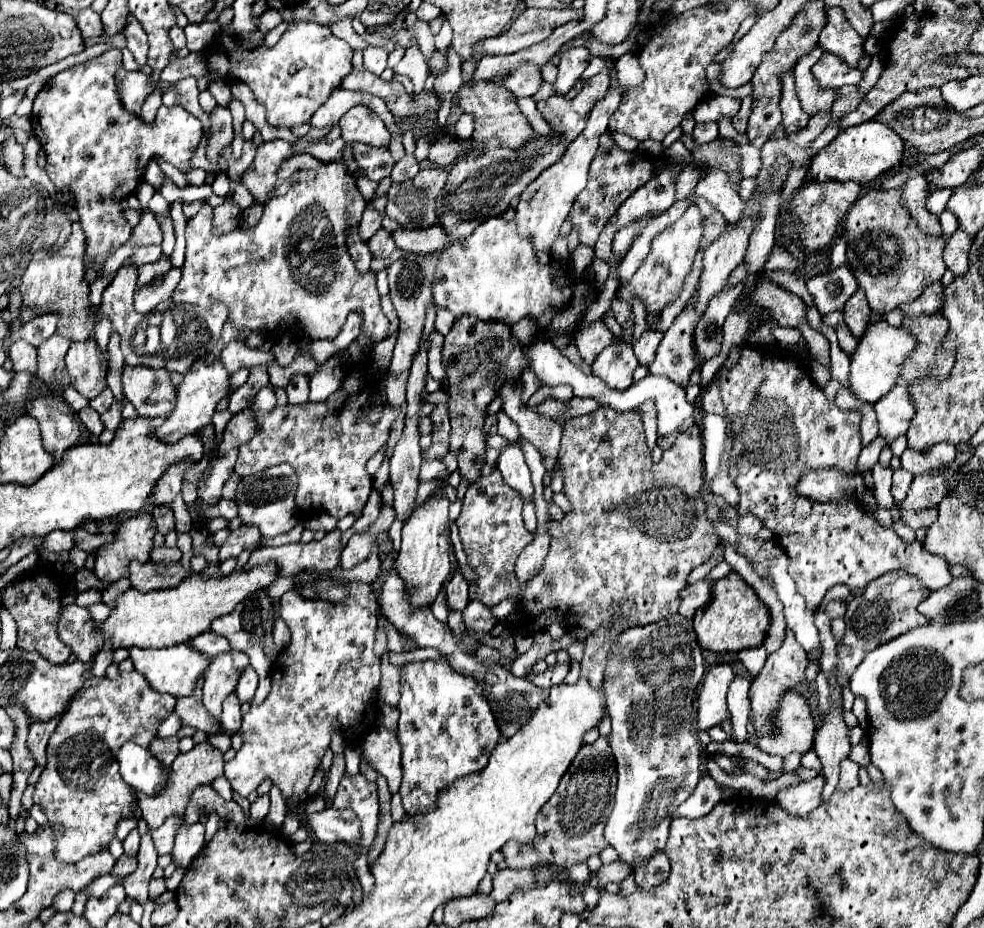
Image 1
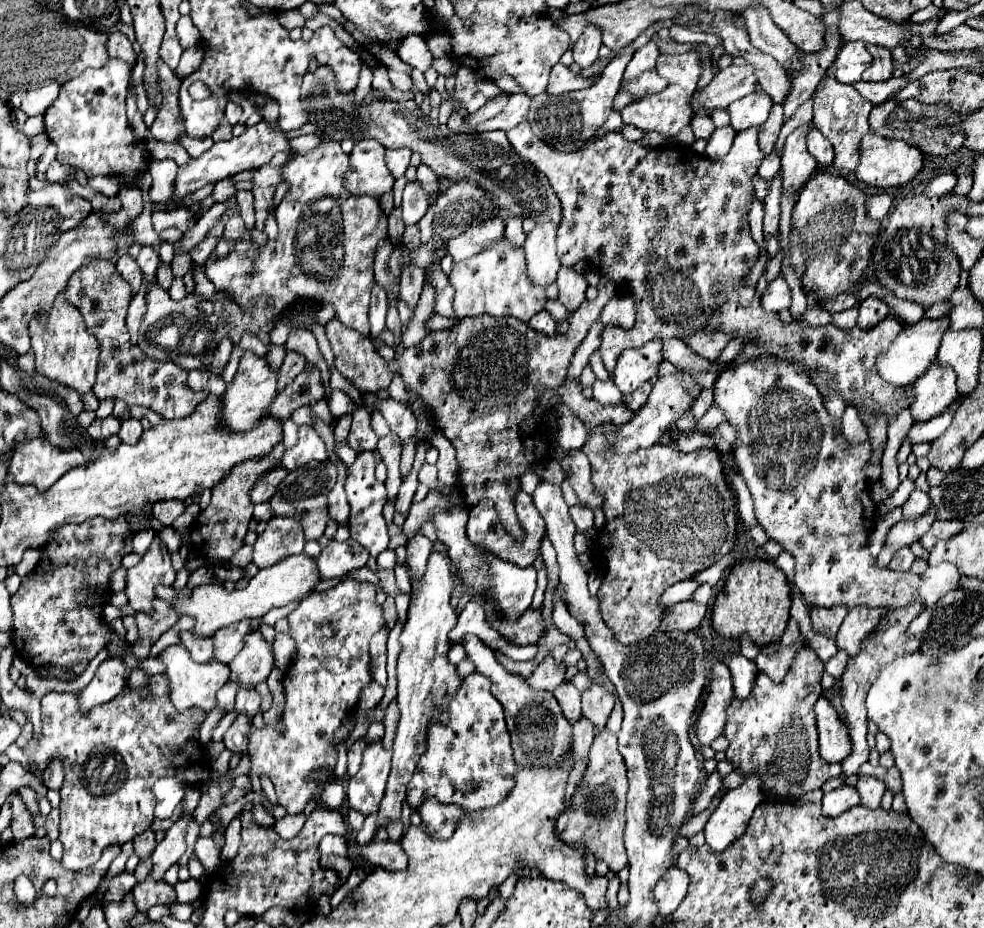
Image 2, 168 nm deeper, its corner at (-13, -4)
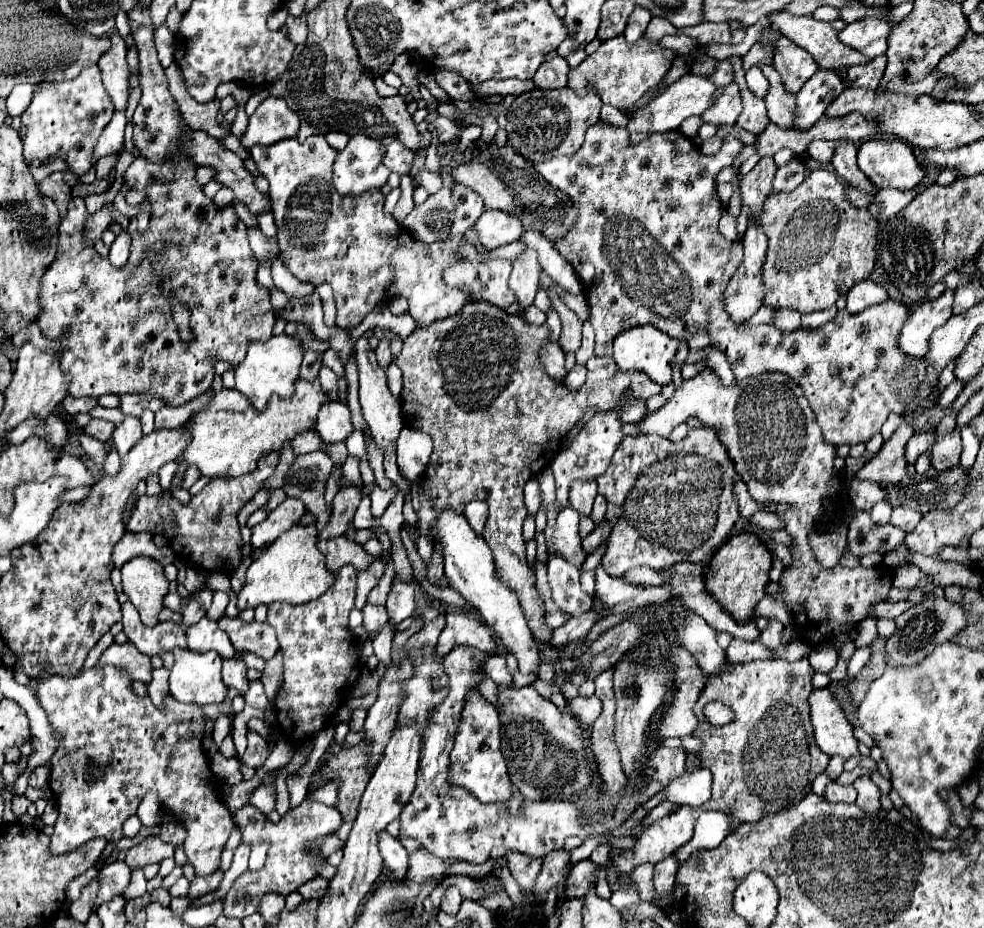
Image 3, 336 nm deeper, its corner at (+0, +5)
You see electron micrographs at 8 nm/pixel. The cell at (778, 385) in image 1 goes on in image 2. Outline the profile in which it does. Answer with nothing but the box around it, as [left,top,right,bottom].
[715,358,959,608]

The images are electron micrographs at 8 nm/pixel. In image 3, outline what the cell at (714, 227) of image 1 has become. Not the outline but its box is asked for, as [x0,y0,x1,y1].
[534,120,938,447]

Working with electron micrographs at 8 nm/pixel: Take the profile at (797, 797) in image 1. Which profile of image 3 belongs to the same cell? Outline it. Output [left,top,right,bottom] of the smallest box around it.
[824,783,856,803]

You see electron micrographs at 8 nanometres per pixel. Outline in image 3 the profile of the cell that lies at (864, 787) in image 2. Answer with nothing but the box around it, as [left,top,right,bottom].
[854,777,880,813]

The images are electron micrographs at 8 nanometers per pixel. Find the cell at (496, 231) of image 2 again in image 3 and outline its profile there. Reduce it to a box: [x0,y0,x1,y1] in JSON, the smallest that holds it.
[474,209,524,249]

